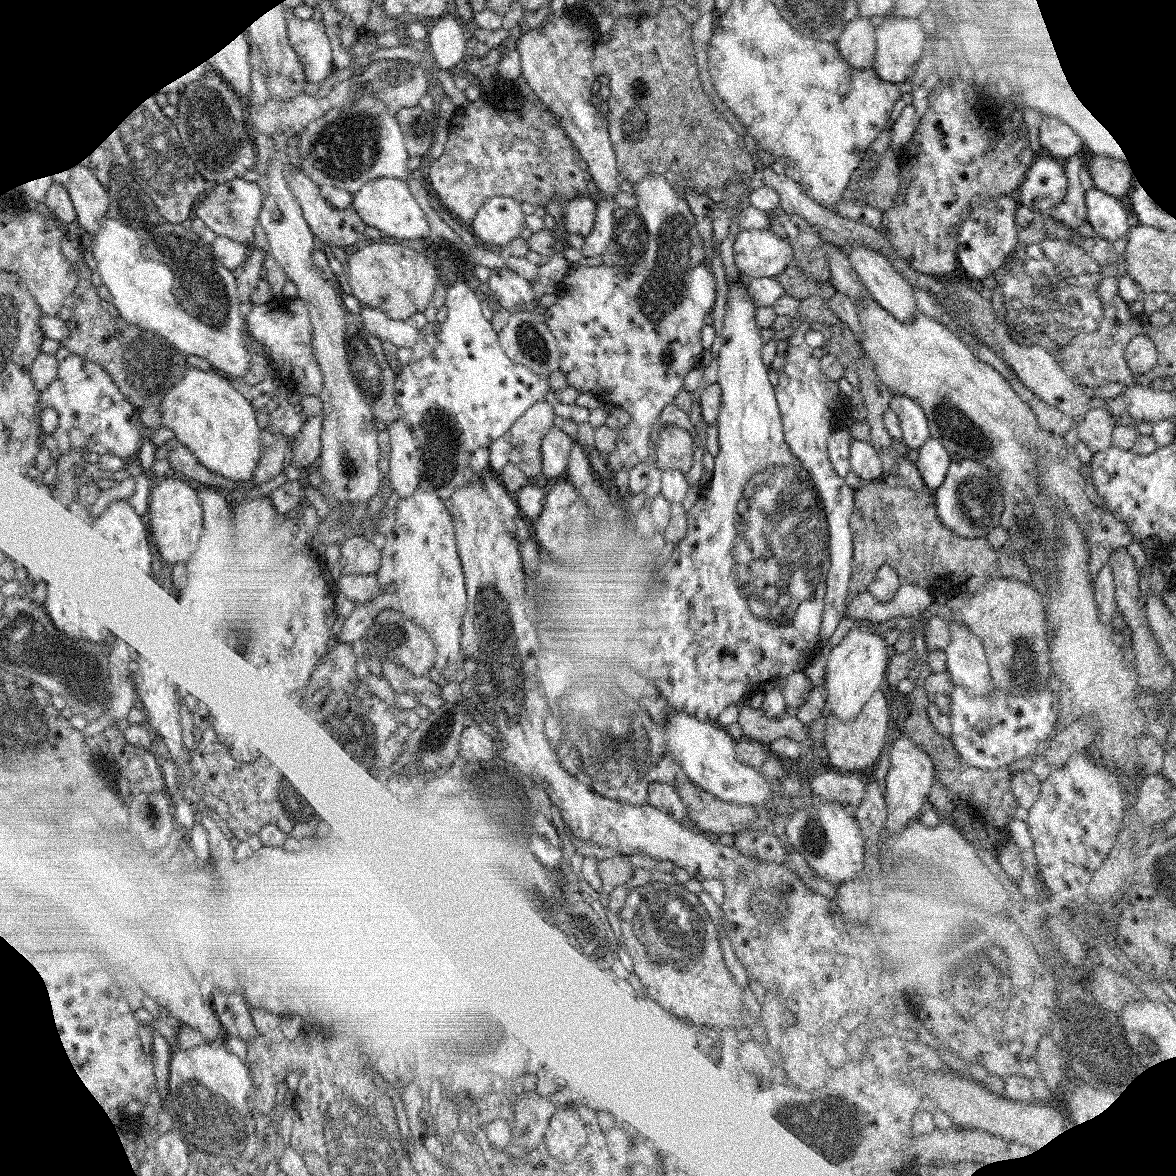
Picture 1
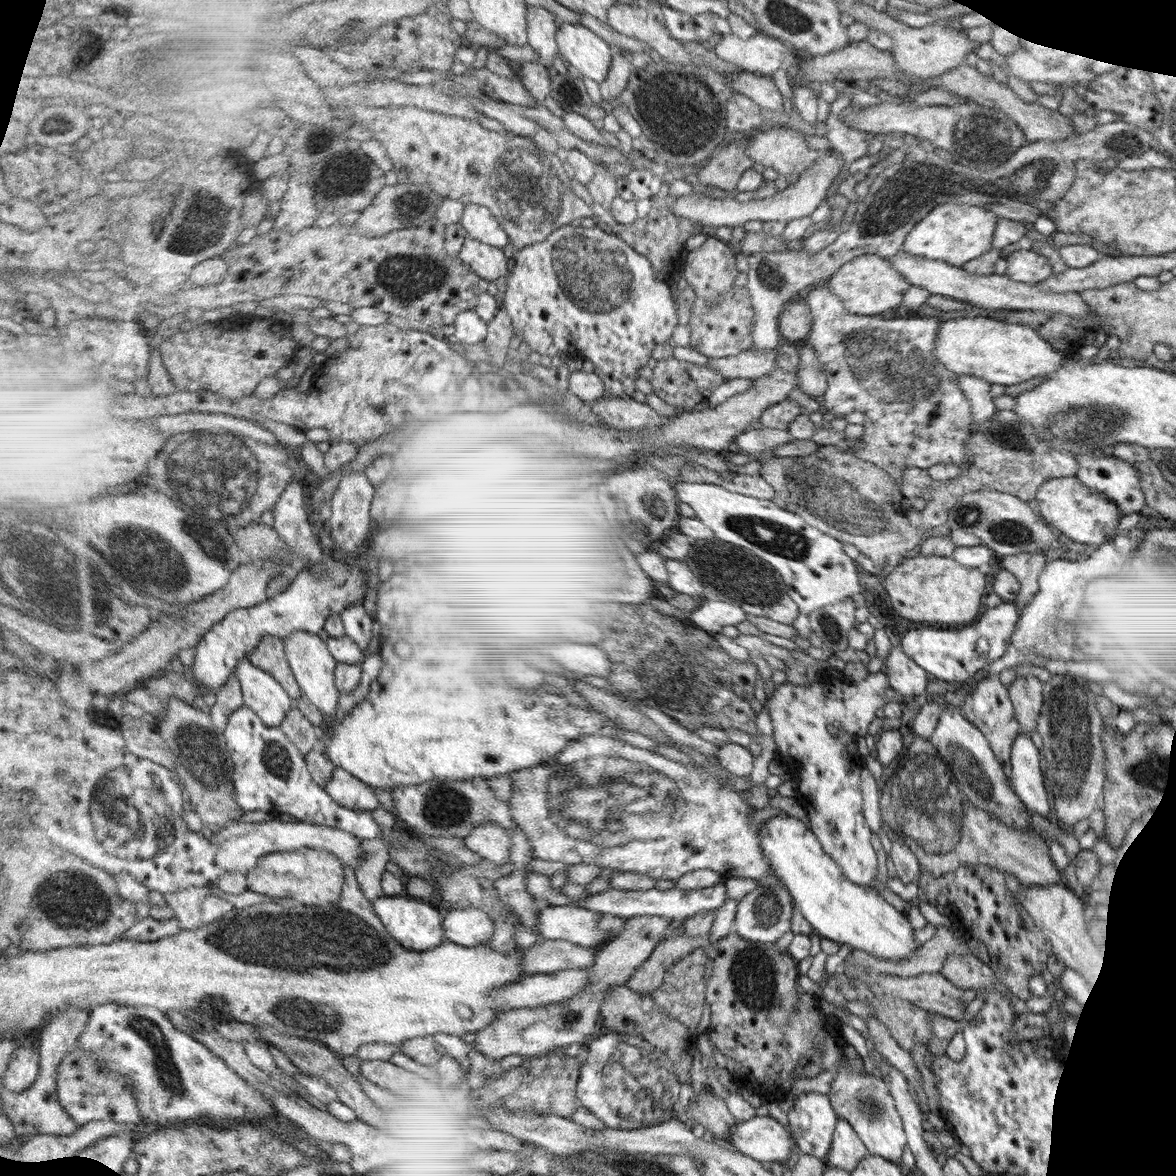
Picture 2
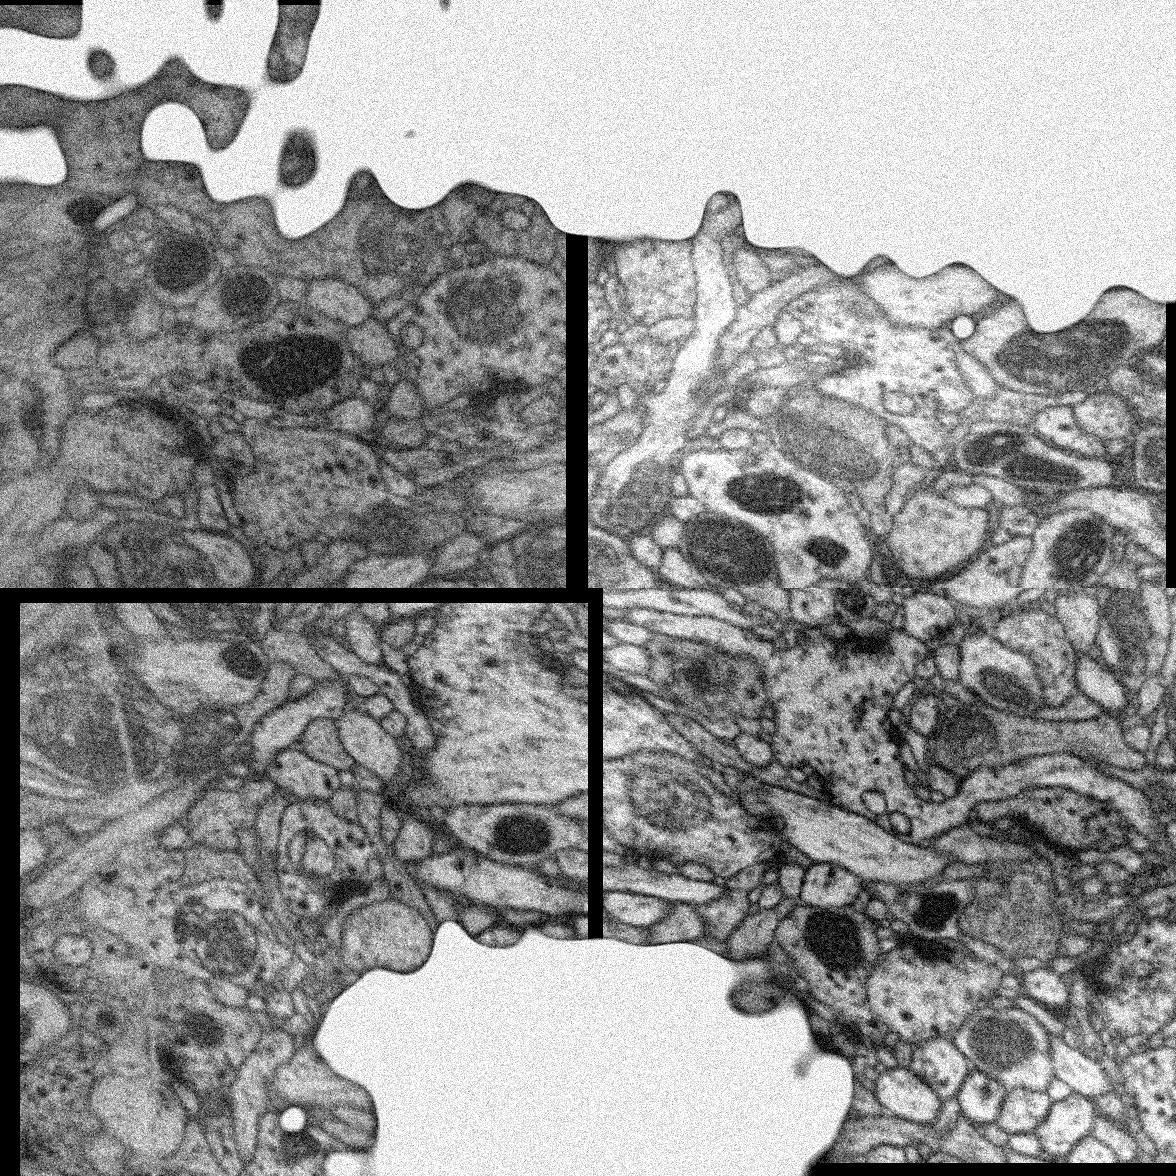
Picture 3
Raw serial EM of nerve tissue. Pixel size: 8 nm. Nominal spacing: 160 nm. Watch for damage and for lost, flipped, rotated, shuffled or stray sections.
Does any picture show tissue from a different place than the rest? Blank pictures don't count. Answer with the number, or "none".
none

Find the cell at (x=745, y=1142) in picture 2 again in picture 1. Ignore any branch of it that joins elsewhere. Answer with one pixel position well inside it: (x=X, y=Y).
(x=900, y=43)

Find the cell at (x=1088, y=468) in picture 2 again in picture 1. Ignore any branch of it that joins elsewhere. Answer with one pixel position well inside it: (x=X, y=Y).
(x=230, y=211)

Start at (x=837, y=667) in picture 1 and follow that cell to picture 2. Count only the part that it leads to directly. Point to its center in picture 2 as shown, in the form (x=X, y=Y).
(x=315, y=669)

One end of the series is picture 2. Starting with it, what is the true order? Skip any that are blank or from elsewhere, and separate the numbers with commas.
2, 3, 1

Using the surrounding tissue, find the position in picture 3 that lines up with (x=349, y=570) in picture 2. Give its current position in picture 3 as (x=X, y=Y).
(x=371, y=646)

